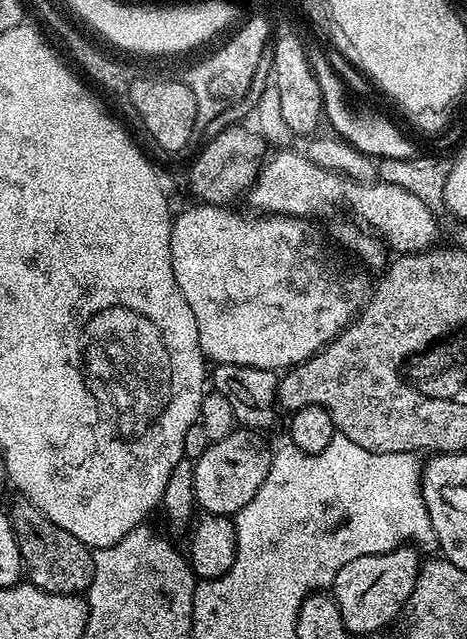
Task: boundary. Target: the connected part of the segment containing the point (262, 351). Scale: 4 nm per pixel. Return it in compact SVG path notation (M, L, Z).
M213 203L193 206L179 215L177 212L170 225L172 273L176 273L176 285L196 316L202 354L207 360L278 373L311 359L366 307L371 284L366 284L357 266L349 267L330 248L331 240L326 240L311 220L269 213L241 215L229 211L229 206Z

